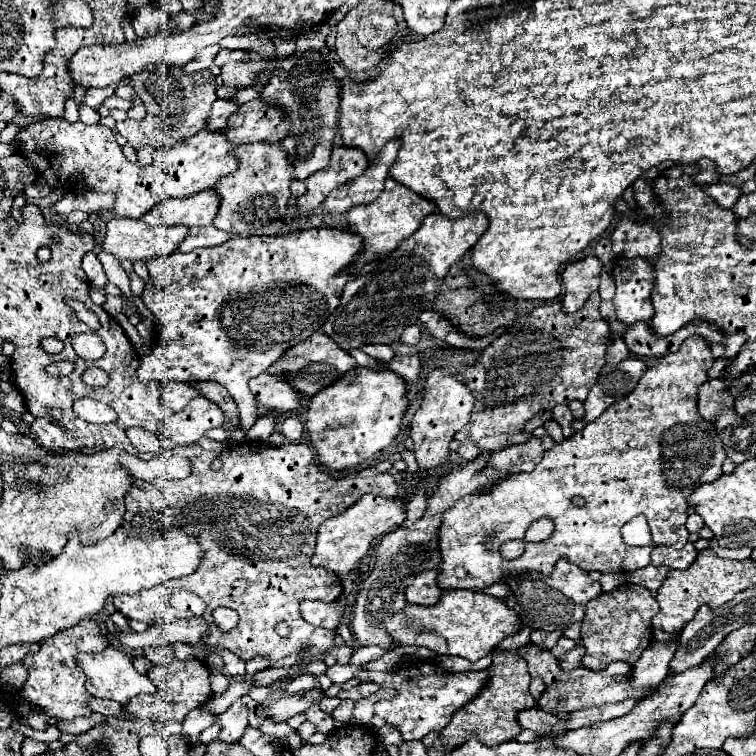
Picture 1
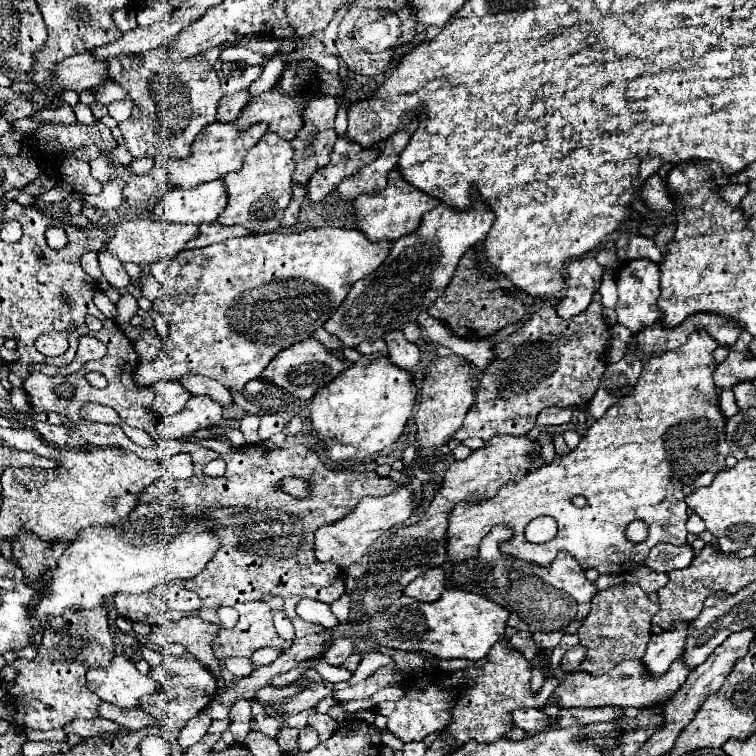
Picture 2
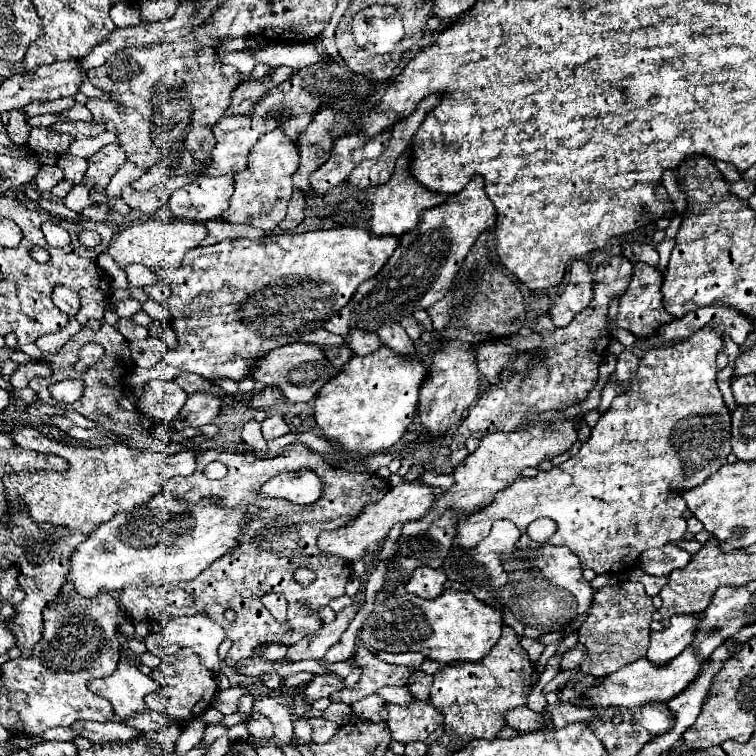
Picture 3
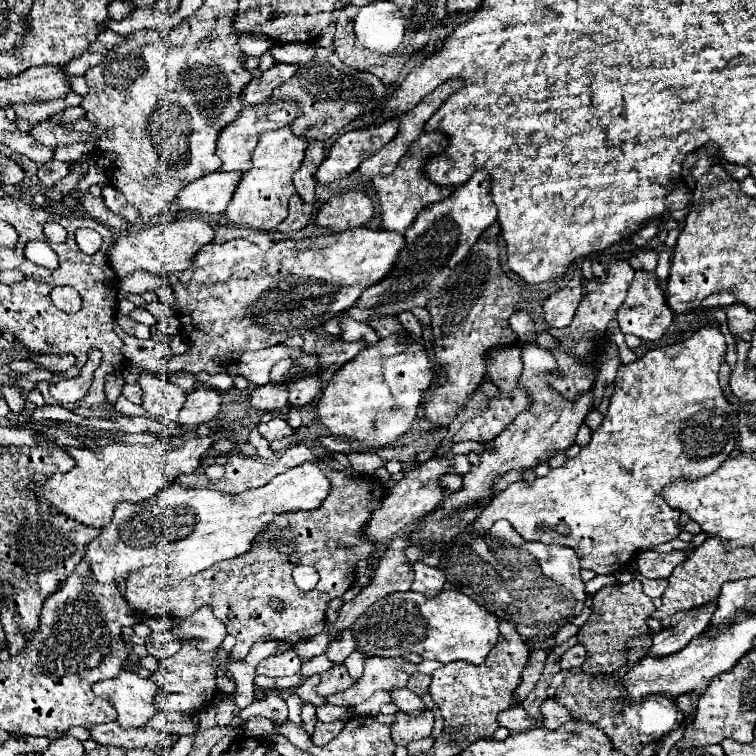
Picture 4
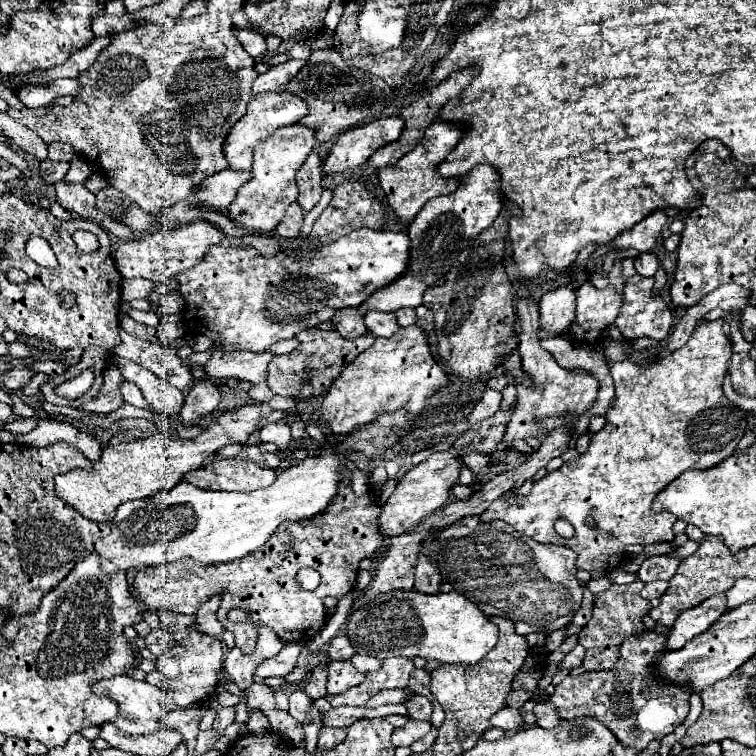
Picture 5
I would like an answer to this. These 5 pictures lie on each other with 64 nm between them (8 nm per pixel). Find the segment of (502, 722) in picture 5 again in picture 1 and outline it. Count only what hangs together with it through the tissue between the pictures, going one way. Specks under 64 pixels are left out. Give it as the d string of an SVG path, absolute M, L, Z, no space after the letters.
M528 708L518 714L518 724L522 728L536 732L536 734L548 734L558 724L558 718L554 714L540 710L540 708Z

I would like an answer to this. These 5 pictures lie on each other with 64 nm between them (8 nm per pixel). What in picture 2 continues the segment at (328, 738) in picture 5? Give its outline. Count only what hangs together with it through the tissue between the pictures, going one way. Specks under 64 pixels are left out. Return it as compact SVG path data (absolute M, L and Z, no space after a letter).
M316 710L310 712L310 726L318 732L318 738L320 742L328 740L332 736L332 732L336 732L336 728L340 728L338 722L334 722L328 714L320 714Z

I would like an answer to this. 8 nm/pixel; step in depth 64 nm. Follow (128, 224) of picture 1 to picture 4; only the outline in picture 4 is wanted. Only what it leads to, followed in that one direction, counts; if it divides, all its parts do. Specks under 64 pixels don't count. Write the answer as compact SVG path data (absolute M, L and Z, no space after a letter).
M178 218L172 224L156 224L122 234L112 244L108 258L120 278L132 274L134 270L146 270L150 274L166 278L170 272L182 272L184 268L188 268L192 264L192 256L196 256L196 252L200 252L202 246L210 244L212 240L214 230L208 222L200 218Z

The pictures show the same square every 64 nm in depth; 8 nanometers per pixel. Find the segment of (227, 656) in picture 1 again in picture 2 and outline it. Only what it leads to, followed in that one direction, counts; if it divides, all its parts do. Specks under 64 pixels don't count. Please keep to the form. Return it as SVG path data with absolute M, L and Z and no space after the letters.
M226 658L226 668L236 676L250 676L254 672L250 658Z

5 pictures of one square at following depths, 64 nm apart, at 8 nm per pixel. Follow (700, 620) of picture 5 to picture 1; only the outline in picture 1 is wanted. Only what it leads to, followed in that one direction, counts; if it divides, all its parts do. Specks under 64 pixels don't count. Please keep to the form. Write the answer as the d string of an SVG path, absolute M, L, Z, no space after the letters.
M678 638L670 642L652 640L652 644L642 652L640 660L634 664L630 684L634 688L648 688L658 686L668 676L668 664L678 648Z

